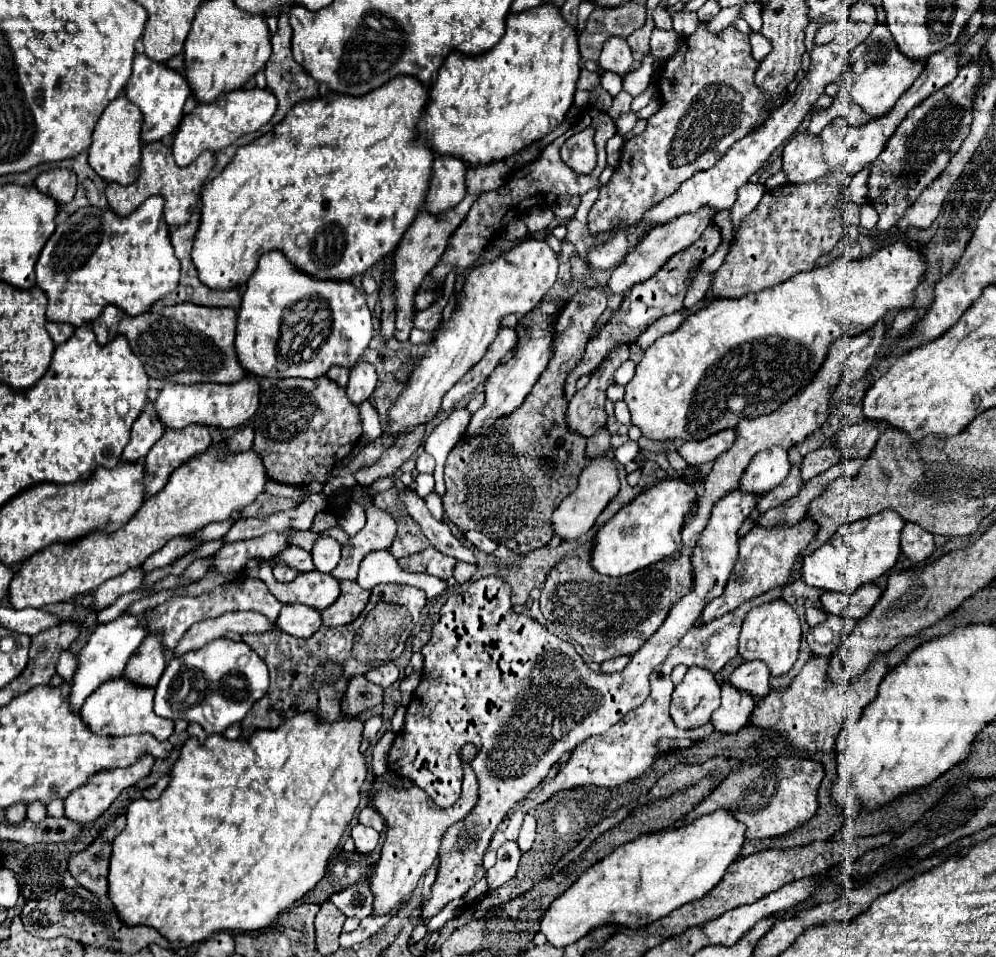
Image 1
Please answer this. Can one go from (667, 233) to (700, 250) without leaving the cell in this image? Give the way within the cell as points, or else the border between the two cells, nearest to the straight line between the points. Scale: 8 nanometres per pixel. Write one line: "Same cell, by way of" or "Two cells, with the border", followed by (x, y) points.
Two cells, with the border (641, 281), (652, 277), (675, 253), (690, 247), (701, 237), (703, 231), (711, 223), (714, 223)

